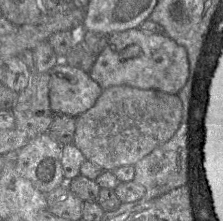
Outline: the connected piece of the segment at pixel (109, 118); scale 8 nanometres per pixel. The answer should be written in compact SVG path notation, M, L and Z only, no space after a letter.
M126 85L108 87L90 109L76 117L72 143L87 161L106 171L135 165L173 136L181 122L182 110L182 102L176 94Z

